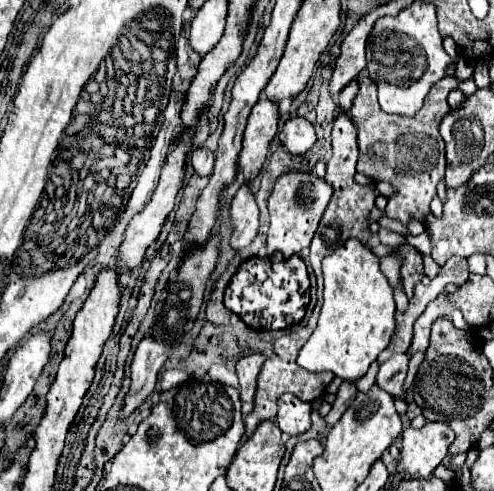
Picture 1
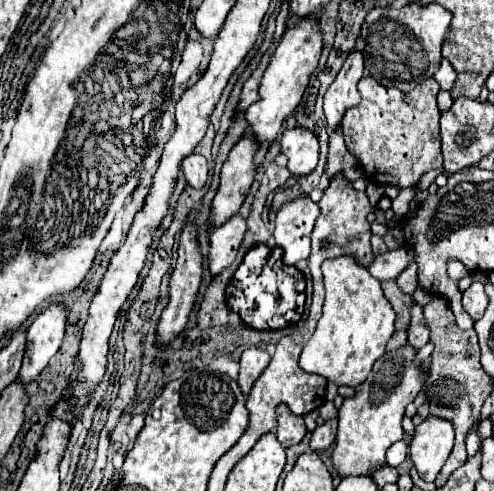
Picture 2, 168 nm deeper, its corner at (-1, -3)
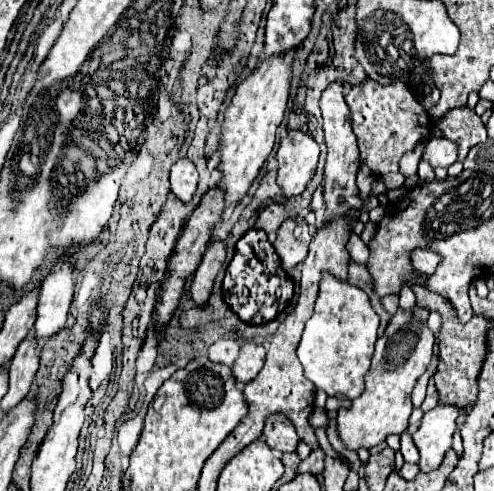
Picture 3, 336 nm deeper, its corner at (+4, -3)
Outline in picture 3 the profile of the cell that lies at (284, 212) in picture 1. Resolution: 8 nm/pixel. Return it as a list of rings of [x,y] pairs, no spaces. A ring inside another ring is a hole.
[[[286,220],[280,226],[274,248],[276,248],[276,254],[280,256],[284,270],[304,260],[304,256],[308,254],[310,240],[312,238],[308,234],[308,224],[304,220]]]

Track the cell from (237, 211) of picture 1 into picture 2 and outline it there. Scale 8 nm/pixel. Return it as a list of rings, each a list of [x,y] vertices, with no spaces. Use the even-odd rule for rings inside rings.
[[[243,214],[231,216],[225,224],[217,226],[211,232],[209,270],[213,276],[217,276],[235,260],[245,232],[247,232],[247,218]]]

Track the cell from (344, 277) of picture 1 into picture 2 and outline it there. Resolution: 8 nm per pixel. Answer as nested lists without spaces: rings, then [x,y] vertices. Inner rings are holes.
[[[353,256],[325,260],[321,268],[325,278],[323,314],[315,334],[301,352],[299,364],[305,372],[321,374],[337,386],[357,386],[369,376],[375,360],[383,356],[385,346],[395,332],[395,312],[381,292],[381,282],[373,278],[365,266],[357,264]]]

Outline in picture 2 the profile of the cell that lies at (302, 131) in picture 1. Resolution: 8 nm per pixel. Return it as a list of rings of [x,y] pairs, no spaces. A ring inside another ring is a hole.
[[[301,126],[285,130],[281,136],[281,152],[289,158],[287,168],[291,174],[309,174],[317,166],[319,140],[317,136]]]

